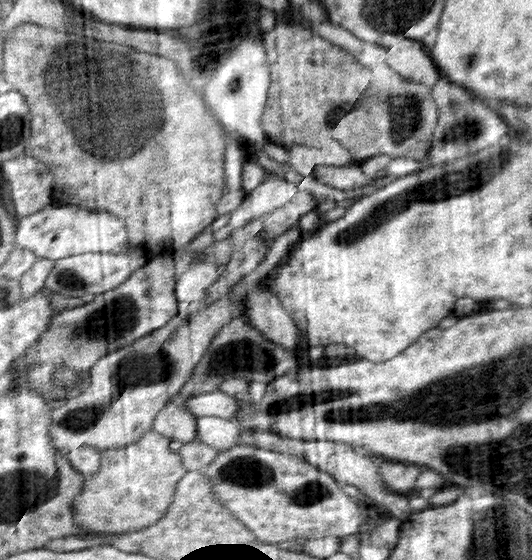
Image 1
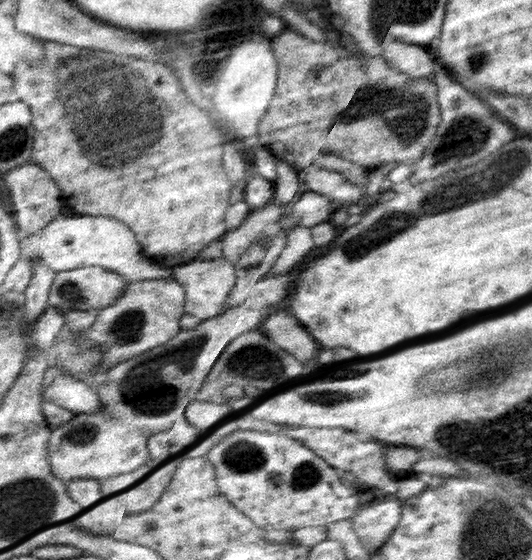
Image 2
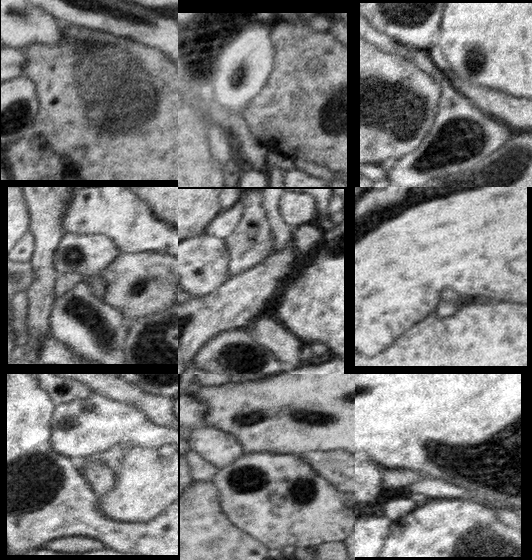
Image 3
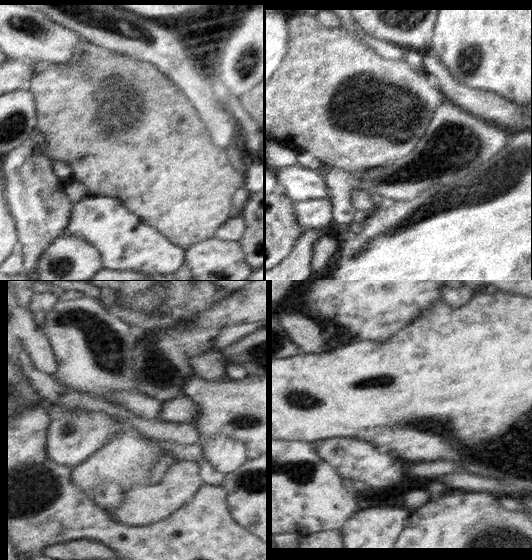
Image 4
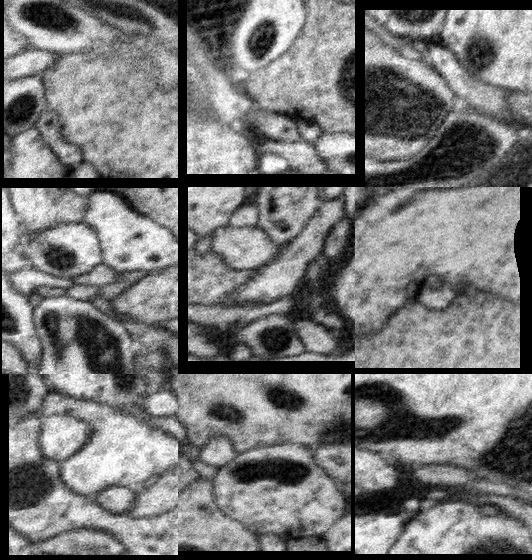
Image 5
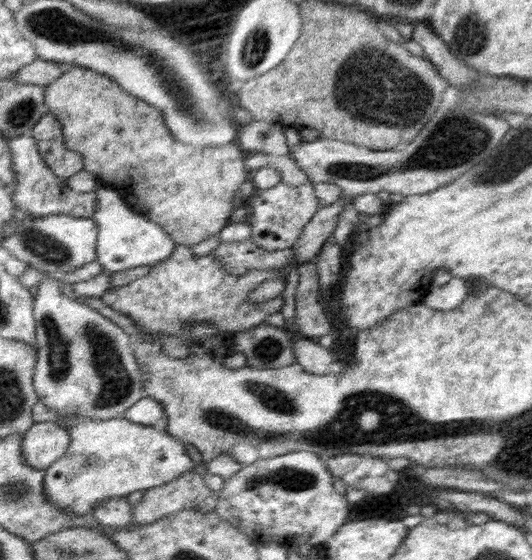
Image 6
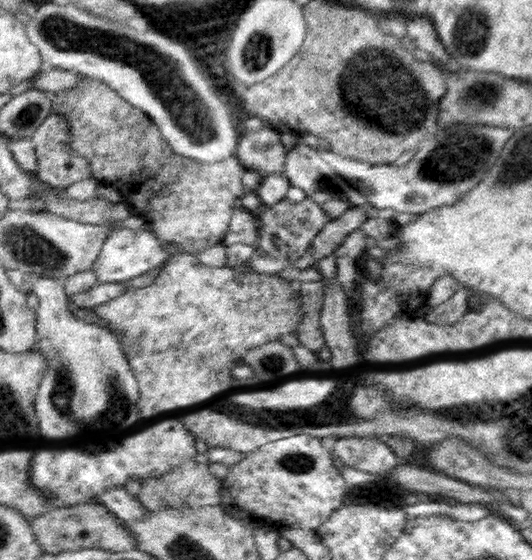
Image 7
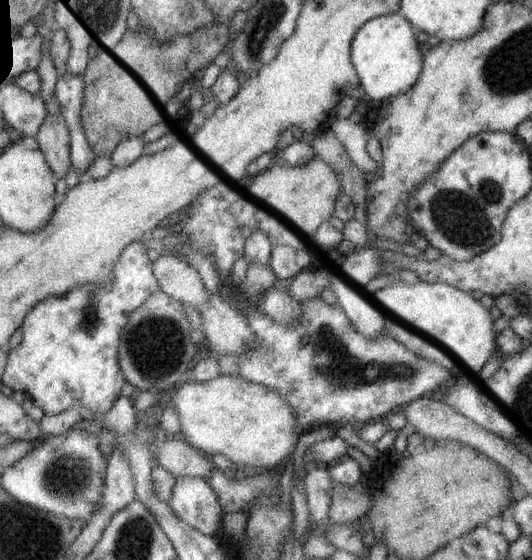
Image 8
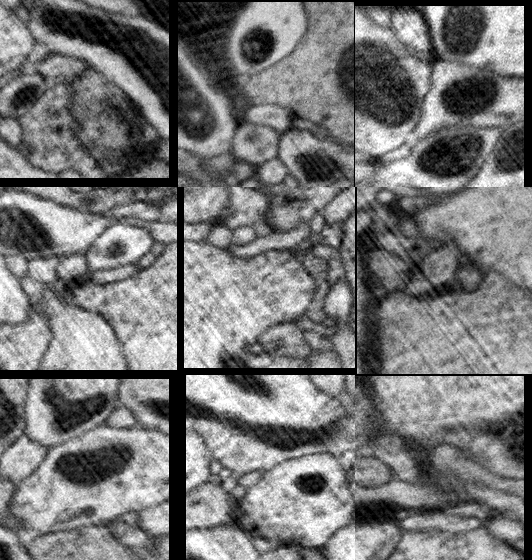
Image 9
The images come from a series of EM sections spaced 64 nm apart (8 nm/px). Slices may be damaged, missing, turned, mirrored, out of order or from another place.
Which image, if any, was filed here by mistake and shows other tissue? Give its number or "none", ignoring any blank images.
8

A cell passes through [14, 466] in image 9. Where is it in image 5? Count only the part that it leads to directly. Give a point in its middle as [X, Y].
[60, 437]

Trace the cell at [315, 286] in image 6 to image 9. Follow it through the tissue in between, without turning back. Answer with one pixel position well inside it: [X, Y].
[316, 313]

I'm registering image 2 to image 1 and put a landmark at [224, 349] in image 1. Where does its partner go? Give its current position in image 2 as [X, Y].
[230, 359]

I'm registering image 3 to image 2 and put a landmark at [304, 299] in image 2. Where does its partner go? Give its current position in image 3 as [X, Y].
[283, 298]

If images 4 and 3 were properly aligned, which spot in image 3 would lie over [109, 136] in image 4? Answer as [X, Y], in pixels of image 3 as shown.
[112, 124]

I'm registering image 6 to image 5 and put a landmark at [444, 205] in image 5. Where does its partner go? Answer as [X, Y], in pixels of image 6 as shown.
[456, 210]

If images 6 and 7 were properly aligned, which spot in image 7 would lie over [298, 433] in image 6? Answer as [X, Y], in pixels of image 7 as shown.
[295, 415]

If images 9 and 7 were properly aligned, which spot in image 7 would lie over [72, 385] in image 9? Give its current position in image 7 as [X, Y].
[84, 401]

